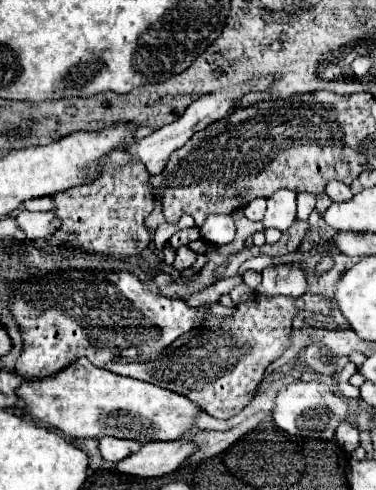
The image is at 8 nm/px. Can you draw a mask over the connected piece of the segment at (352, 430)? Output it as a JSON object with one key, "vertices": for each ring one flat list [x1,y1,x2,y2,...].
{"vertices":[[342,423,336,433,336,441,350,453,358,447,358,427,352,423]]}

